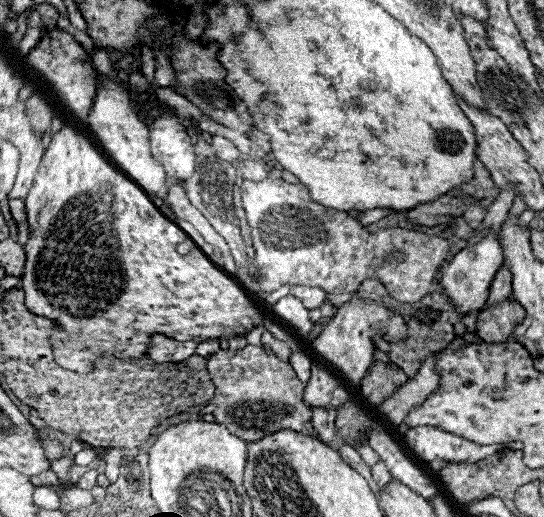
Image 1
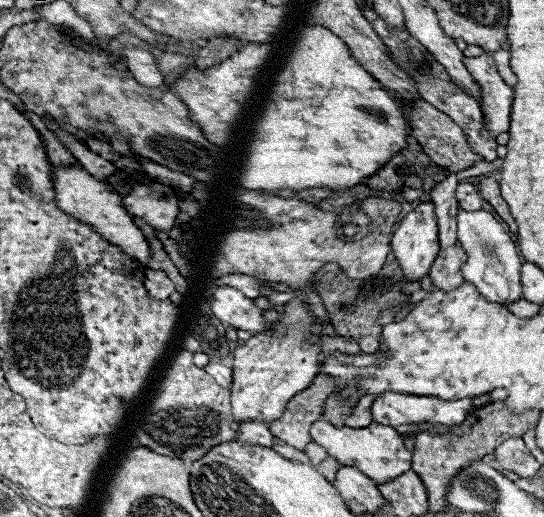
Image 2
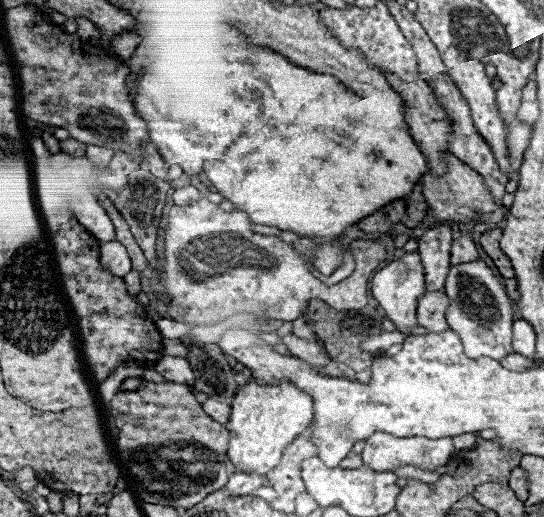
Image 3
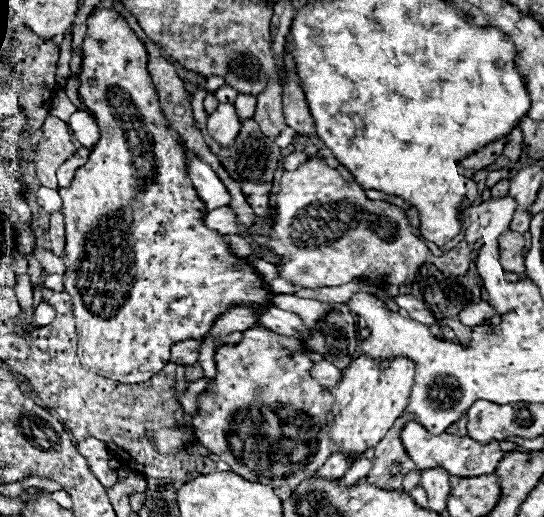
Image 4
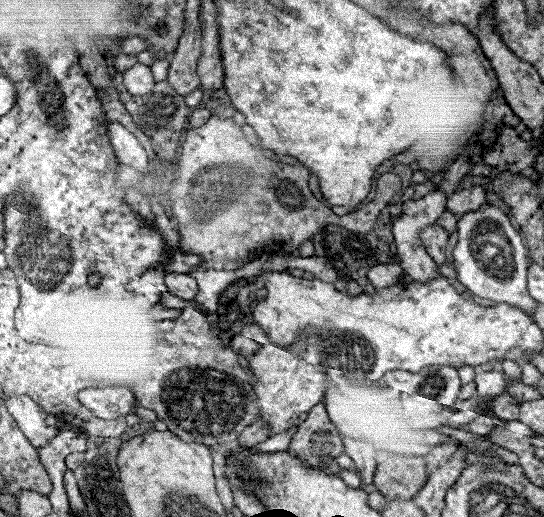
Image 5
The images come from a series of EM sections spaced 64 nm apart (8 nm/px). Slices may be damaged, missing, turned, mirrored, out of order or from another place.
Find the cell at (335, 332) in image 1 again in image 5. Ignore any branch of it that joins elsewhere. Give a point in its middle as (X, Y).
(287, 388)

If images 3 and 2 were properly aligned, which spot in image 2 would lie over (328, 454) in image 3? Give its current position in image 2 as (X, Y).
(336, 415)

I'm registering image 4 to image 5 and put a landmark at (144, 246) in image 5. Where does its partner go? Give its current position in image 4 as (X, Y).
(226, 282)

